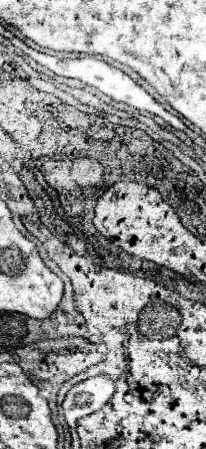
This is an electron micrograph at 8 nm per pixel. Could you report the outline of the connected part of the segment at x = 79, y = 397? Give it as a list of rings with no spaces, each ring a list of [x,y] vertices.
[[[96,375],[92,379],[86,379],[78,385],[74,385],[62,403],[64,407],[64,419],[66,421],[78,421],[94,411],[98,411],[102,405],[106,405],[116,387],[114,381],[108,375]]]

